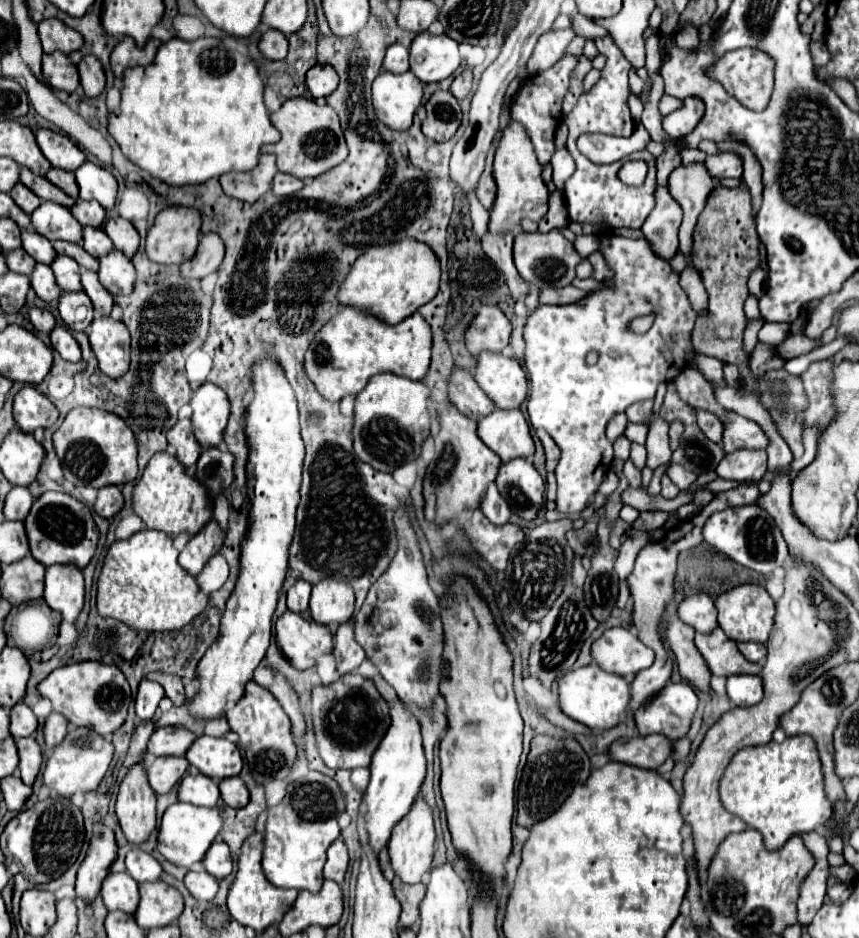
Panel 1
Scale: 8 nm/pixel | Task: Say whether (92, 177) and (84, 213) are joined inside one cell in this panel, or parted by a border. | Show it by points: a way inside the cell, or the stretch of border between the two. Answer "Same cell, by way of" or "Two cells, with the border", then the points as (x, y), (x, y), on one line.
Two cells, with the border (79, 197), (82, 200), (87, 201), (97, 200), (102, 205), (102, 208), (105, 208), (107, 211)

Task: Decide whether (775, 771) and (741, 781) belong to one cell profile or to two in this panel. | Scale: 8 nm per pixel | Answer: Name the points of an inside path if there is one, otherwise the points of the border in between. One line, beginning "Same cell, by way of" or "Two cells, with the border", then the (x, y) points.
Same cell, by way of (764, 789)

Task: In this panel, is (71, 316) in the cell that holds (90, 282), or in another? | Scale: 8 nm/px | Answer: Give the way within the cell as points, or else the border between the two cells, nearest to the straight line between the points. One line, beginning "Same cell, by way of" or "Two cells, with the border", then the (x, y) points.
Two cells, with the border (83, 291), (88, 295), (88, 298), (90, 298), (91, 303), (93, 304), (93, 311), (95, 315)

